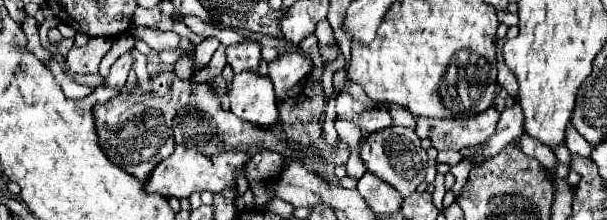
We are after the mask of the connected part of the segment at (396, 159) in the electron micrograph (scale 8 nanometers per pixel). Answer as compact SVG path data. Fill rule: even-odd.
M387 127L383 131L371 133L367 137L367 141L361 147L361 161L365 163L365 169L373 175L377 175L379 179L383 179L385 183L393 185L403 197L411 195L417 185L423 183L425 177L425 169L427 169L427 153L419 143L419 137L413 129L407 127Z

